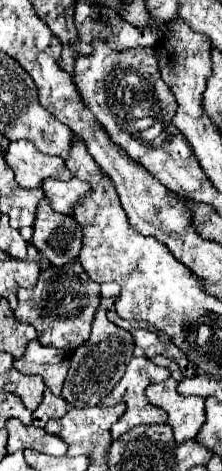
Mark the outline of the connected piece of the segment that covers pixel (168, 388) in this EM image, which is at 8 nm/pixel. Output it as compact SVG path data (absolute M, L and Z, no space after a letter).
M169 378L159 384L151 384L145 390L149 404L167 412L167 424L173 428L177 444L193 440L197 430L205 422L205 400L199 396L179 396L177 380Z

